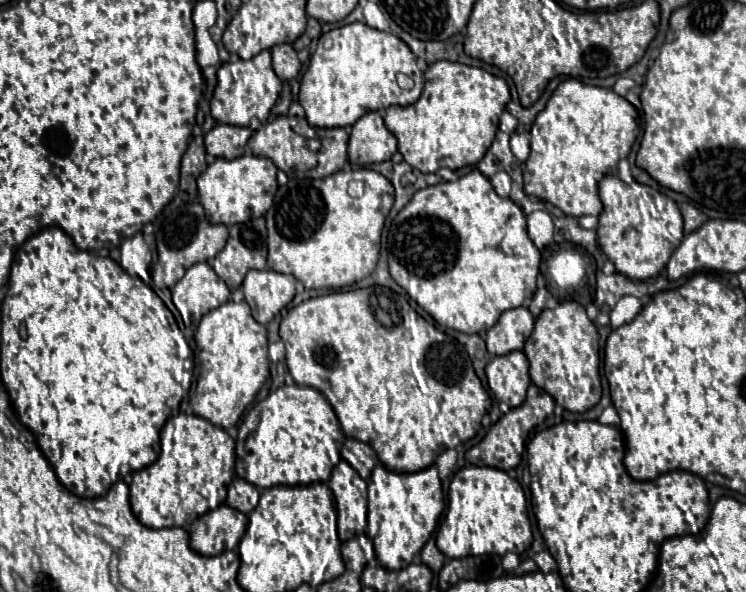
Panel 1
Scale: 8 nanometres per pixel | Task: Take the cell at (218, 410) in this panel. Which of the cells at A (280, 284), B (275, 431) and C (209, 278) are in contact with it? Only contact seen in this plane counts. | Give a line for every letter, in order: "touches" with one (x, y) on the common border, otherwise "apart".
A: touches (253, 316)
B: touches (243, 415)
C: touches (200, 320)

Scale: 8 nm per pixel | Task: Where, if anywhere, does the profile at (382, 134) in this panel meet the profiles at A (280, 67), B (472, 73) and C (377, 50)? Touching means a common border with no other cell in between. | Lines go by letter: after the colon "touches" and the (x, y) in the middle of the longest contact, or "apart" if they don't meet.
A: apart
B: touches (389, 131)
C: touches (363, 115)

